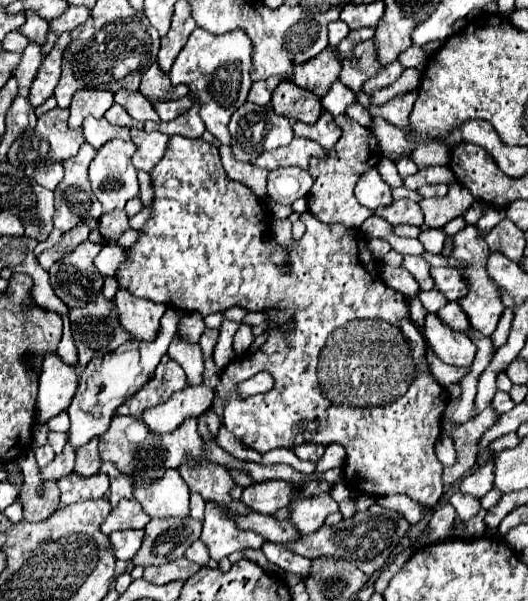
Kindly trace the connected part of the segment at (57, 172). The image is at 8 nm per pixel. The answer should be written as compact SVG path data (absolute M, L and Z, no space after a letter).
M53 162L47 167L28 167L25 169L25 174L37 181L41 187L53 191L63 179L63 165L59 162Z

